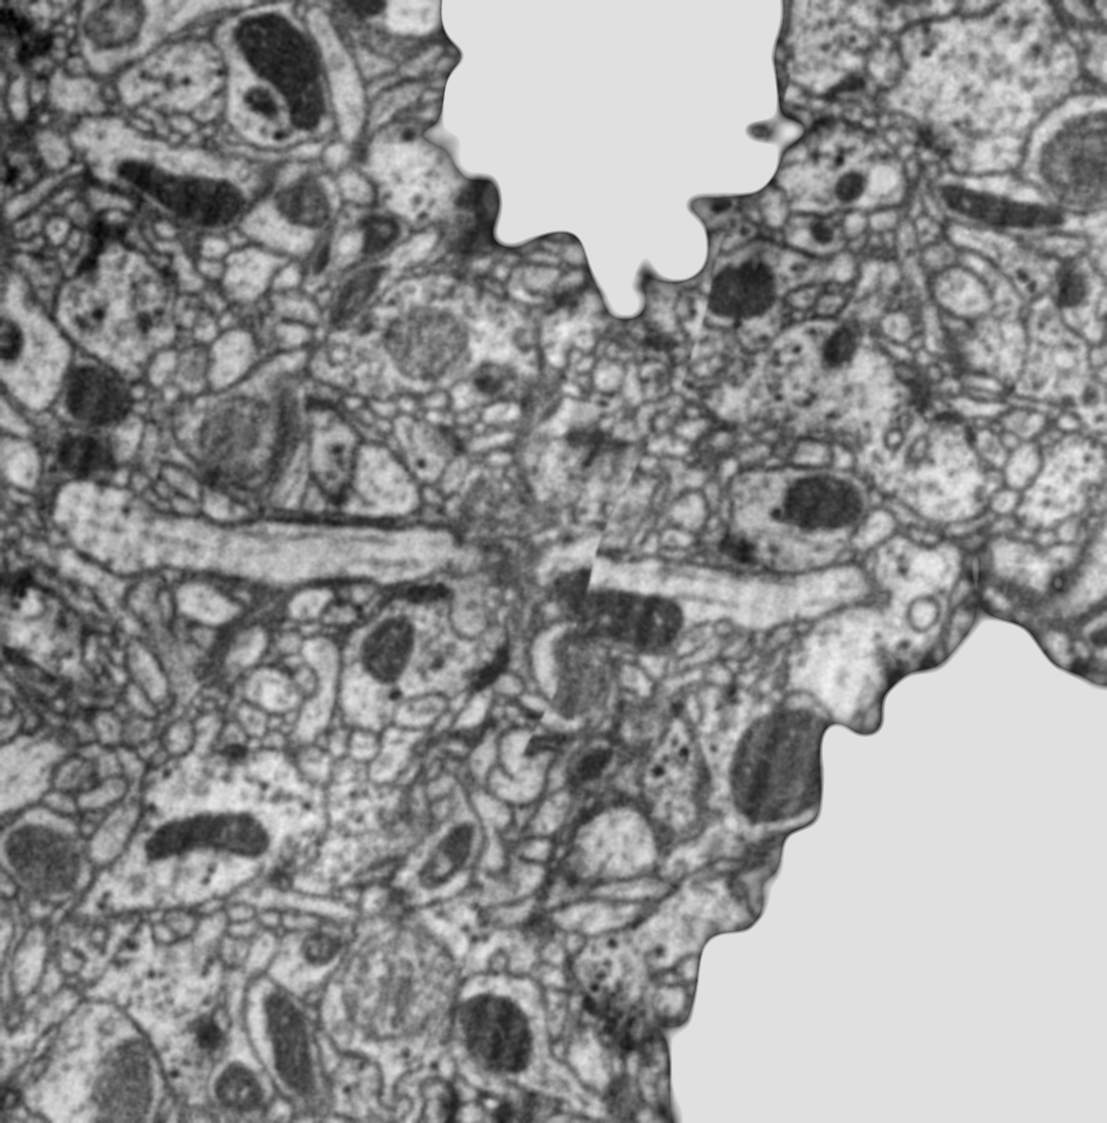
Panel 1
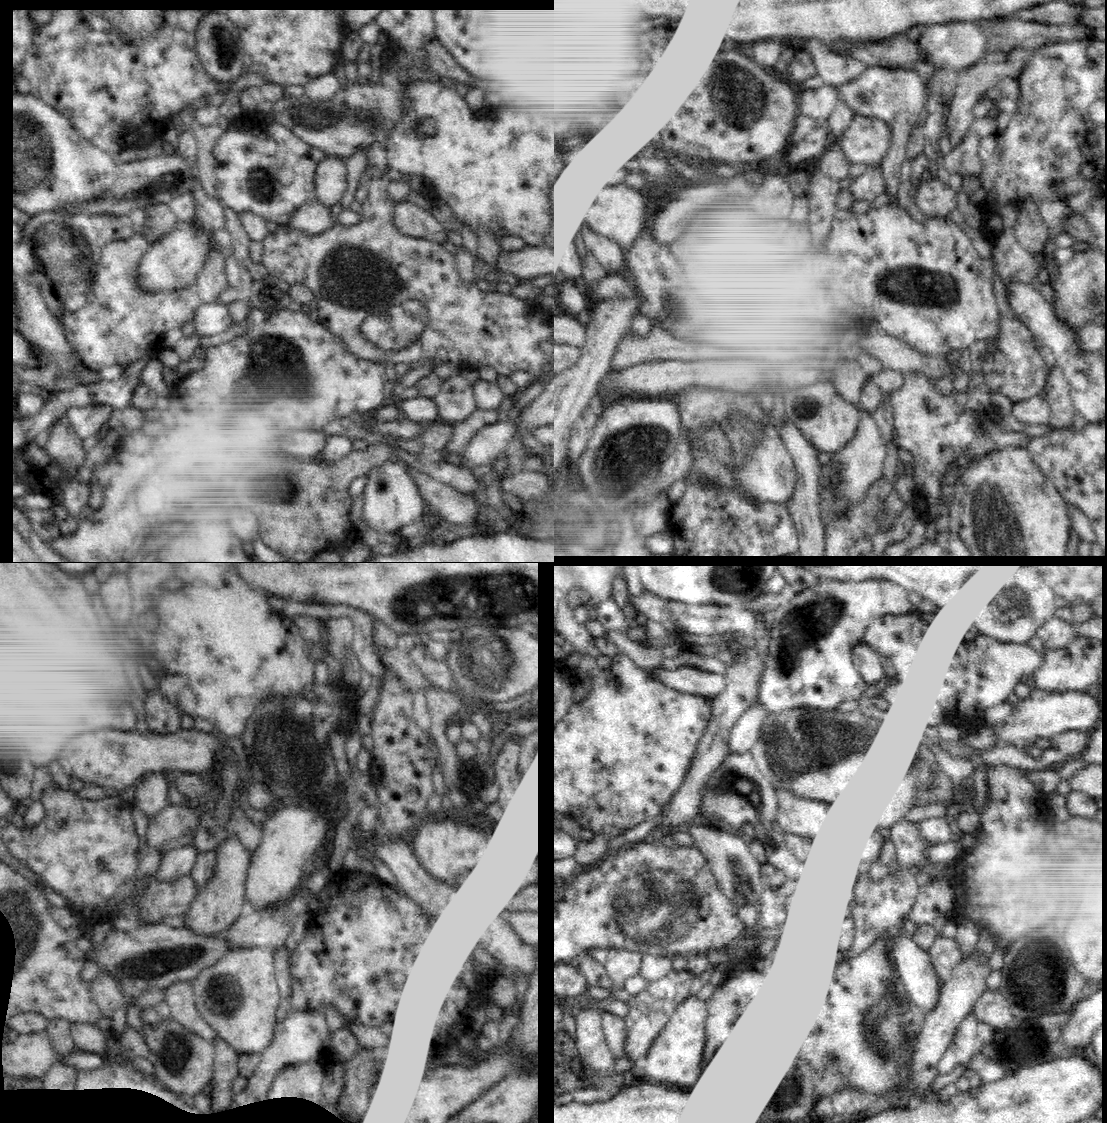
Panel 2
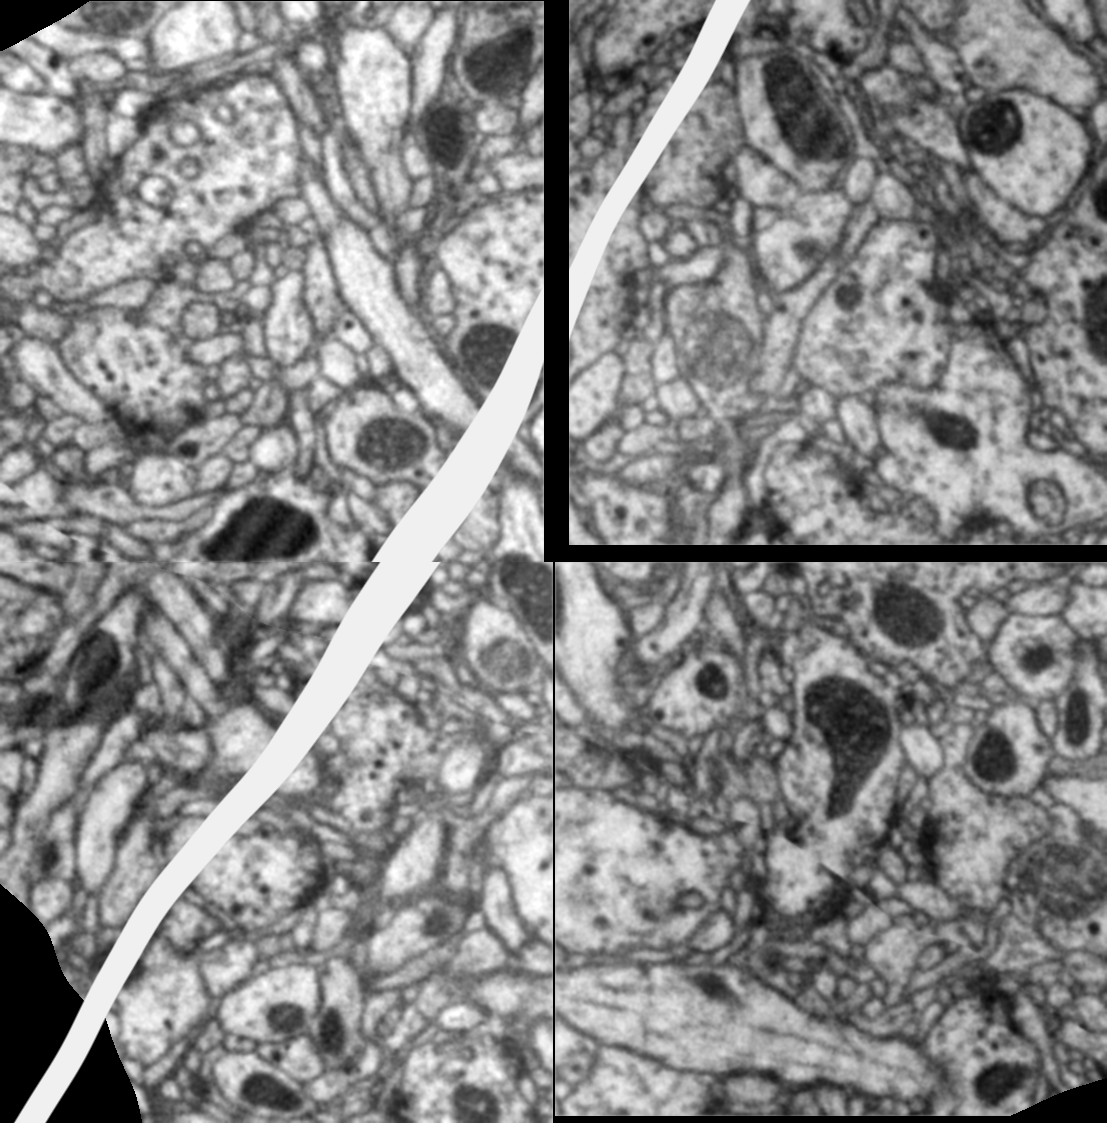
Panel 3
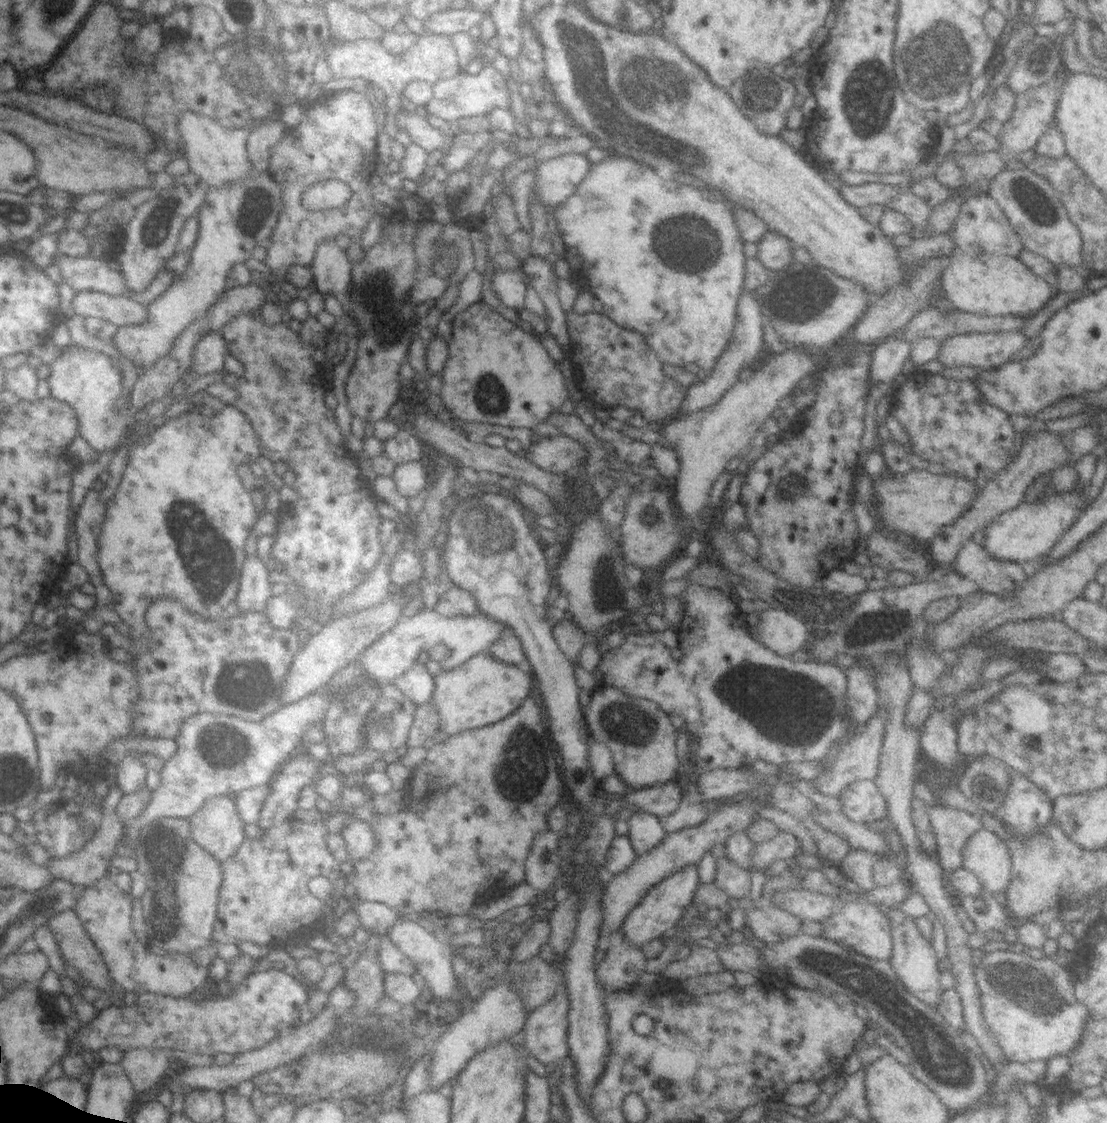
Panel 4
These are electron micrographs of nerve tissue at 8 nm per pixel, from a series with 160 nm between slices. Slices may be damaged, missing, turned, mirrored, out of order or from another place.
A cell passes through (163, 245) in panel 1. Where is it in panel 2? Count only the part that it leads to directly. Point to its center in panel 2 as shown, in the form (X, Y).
(773, 900)

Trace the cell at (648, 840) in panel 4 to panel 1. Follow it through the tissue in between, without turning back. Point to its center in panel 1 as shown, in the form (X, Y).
(320, 653)

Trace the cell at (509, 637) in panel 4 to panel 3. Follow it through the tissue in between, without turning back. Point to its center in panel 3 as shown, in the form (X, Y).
(601, 445)

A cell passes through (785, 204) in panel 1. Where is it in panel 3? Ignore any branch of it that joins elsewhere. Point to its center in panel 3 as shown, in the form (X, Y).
(1044, 599)

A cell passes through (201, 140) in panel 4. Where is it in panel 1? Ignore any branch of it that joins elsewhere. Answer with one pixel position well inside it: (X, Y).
(1085, 155)

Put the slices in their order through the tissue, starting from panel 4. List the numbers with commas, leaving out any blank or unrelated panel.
4, 3, 2, 1

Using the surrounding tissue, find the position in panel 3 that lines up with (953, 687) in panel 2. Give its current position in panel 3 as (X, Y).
(832, 15)

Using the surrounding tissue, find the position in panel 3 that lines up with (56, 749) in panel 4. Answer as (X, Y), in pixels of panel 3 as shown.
(954, 170)

